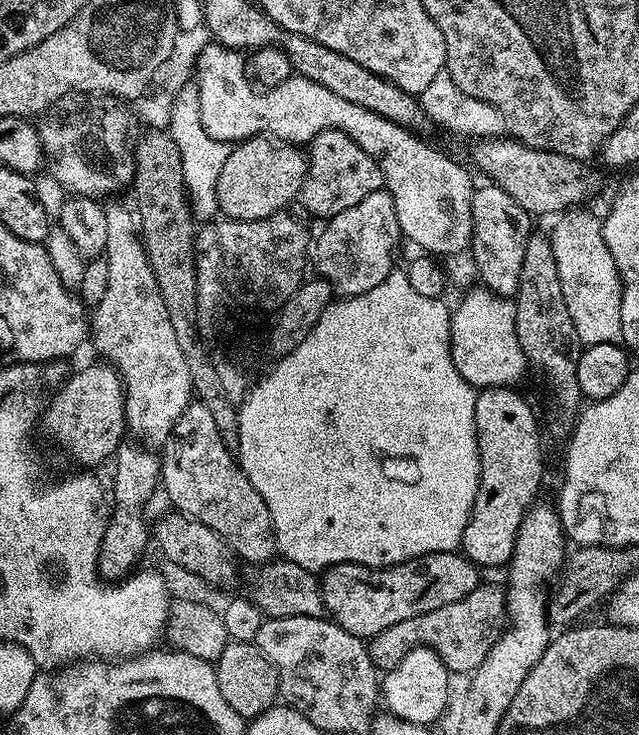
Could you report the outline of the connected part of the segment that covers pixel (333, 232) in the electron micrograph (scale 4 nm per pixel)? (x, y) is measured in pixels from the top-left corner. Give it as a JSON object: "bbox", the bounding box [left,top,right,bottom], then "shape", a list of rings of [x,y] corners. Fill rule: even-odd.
{"bbox":[314,192,402,297],"shape":[[[391,192],[366,194],[358,206],[342,210],[342,214],[331,217],[325,224],[328,225],[321,230],[320,237],[314,240],[315,275],[328,281],[337,297],[366,294],[366,290],[374,290],[374,286],[392,273],[392,251],[402,237]]]}

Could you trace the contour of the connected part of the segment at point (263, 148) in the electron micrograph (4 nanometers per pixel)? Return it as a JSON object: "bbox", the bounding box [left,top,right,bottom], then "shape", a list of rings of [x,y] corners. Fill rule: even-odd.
{"bbox":[216,134,308,220],"shape":[[[267,134],[252,136],[249,140],[241,140],[229,151],[226,166],[222,166],[222,174],[218,178],[216,203],[219,211],[229,220],[261,220],[270,218],[276,212],[285,211],[291,200],[295,201],[300,194],[300,187],[308,176],[307,155],[297,145],[287,140],[278,140]]]}

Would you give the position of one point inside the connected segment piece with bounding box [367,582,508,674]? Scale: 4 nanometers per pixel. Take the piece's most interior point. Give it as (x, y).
(461, 634)

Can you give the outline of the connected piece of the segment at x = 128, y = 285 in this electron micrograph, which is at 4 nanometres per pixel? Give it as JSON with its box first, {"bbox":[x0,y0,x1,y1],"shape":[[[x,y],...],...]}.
{"bbox":[90,198,194,446],"shape":[[[120,198],[109,199],[104,204],[104,256],[110,266],[110,275],[106,295],[102,297],[100,304],[95,305],[93,312],[96,313],[91,313],[90,316],[90,344],[96,347],[96,352],[100,355],[97,357],[111,364],[124,382],[124,419],[127,431],[145,445],[163,446],[168,441],[174,422],[178,422],[180,415],[193,403],[194,393],[190,370],[186,370],[186,354],[182,354],[182,346],[178,346],[178,337],[174,334],[174,325],[170,323],[170,314],[166,314],[166,302],[162,302],[154,270],[148,261],[148,250],[144,246],[137,213],[133,205],[128,204],[123,204]]]}

